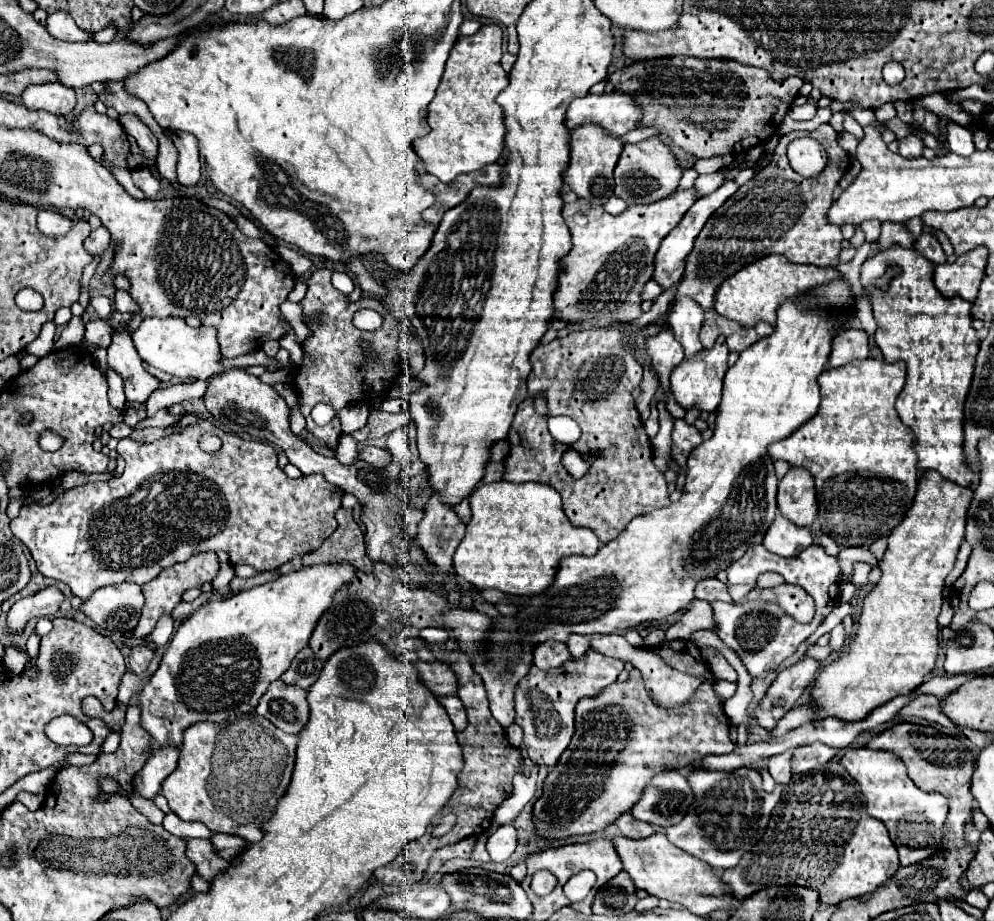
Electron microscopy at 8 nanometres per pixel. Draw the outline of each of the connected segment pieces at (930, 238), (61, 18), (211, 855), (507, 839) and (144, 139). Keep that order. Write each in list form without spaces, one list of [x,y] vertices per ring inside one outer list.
[[[929,232],[921,234],[921,236],[917,238],[917,242],[913,244],[913,248],[915,248],[917,252],[921,252],[921,254],[923,254],[929,262],[933,262],[933,264],[943,264],[943,262],[945,262],[945,254],[943,254],[941,244],[939,244],[937,238],[935,238],[933,234],[929,234]]]
[[[55,12],[49,16],[47,20],[47,30],[53,38],[57,40],[67,40],[67,42],[87,42],[91,40],[91,34],[89,32],[83,32],[75,20],[71,18],[71,14],[65,14],[65,12]]]
[[[187,838],[187,856],[193,858],[197,866],[197,874],[211,882],[219,872],[225,872],[231,864],[217,856],[211,840],[199,840],[199,838]]]
[[[511,824],[499,826],[487,840],[487,852],[493,862],[507,862],[515,852],[515,828]]]
[[[131,114],[121,116],[121,126],[127,130],[127,134],[131,134],[137,140],[137,144],[141,148],[141,154],[145,158],[143,166],[155,168],[155,164],[157,164],[157,146],[159,144],[157,144],[157,138],[151,134],[151,130],[143,122],[139,122],[137,116],[131,116]]]

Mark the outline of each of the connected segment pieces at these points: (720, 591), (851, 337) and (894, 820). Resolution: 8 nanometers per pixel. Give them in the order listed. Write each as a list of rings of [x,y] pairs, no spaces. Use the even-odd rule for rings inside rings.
[[[705,578],[703,582],[699,582],[699,586],[695,588],[695,598],[707,600],[707,602],[715,602],[715,600],[733,602],[729,592],[727,592],[727,586],[723,582],[719,582],[717,578]]]
[[[845,330],[833,340],[833,352],[829,358],[829,366],[841,366],[853,360],[867,358],[867,332],[863,330]]]
[[[853,748],[853,750],[847,750],[847,754],[841,758],[841,764],[851,774],[851,778],[857,780],[865,796],[867,812],[887,826],[889,838],[899,852],[901,866],[921,862],[923,858],[937,852],[937,844],[943,838],[941,828],[947,818],[947,798],[935,792],[927,794],[919,790],[907,776],[907,770],[901,758],[891,752],[881,752],[871,748]]]

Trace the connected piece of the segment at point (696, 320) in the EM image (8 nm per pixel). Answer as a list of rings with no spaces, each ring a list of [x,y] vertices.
[[[677,298],[669,308],[667,320],[675,338],[685,348],[685,358],[691,358],[703,348],[699,342],[699,330],[705,320],[705,312],[693,298]]]

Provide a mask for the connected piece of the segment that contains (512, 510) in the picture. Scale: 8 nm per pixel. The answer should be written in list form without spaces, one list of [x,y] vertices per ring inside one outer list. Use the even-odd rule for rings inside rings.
[[[495,482],[479,486],[471,498],[471,522],[457,546],[453,570],[475,588],[495,588],[511,596],[533,596],[543,592],[555,576],[559,560],[571,554],[593,556],[599,540],[589,528],[575,528],[561,508],[559,492],[539,482]]]

